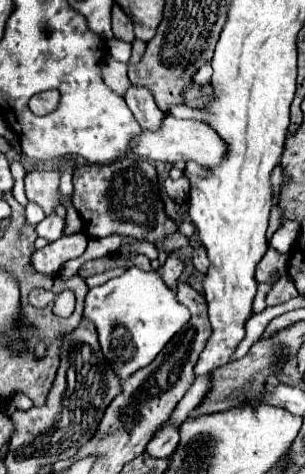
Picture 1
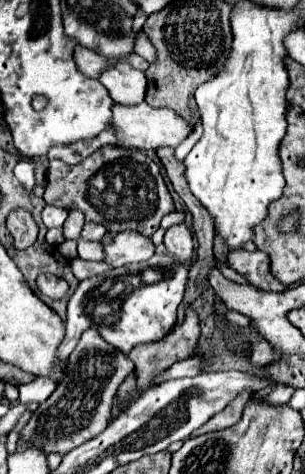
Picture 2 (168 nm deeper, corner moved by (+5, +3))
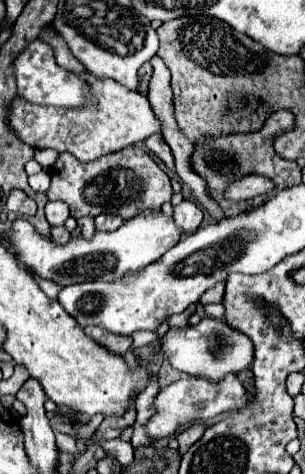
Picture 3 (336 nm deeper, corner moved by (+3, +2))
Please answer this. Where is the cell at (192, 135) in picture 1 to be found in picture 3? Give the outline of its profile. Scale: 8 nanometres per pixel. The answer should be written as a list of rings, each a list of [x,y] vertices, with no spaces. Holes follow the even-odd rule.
[[[91,72],[77,74],[85,84],[89,84],[89,92],[97,98],[97,106],[83,108],[55,108],[55,106],[39,106],[15,96],[11,100],[7,112],[7,126],[19,140],[33,148],[53,148],[57,152],[71,152],[81,162],[91,162],[101,156],[113,154],[117,150],[127,148],[129,144],[143,142],[147,136],[161,132],[161,124],[151,112],[149,100],[135,92],[127,90],[111,78],[97,78]]]

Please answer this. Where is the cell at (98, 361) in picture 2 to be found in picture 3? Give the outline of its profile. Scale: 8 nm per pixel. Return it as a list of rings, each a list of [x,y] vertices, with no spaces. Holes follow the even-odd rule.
[[[87,326],[85,332],[97,340],[99,344],[107,346],[111,352],[119,352],[119,354],[125,354],[129,348],[131,348],[131,336],[119,336],[119,334],[113,334],[113,332],[105,332],[103,328],[99,326]]]

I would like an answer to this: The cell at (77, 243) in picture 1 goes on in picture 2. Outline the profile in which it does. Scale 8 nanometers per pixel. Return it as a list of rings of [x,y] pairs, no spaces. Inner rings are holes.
[[[85,223],[83,231],[81,231],[81,239],[83,241],[99,241],[105,233],[107,233],[105,227],[101,227],[97,223]]]

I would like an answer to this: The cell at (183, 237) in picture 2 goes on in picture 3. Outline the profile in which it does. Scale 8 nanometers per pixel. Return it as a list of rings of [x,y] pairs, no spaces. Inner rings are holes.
[[[185,198],[181,200],[175,208],[173,208],[173,218],[179,224],[179,228],[183,228],[183,232],[195,232],[203,220],[203,210],[197,202]]]

